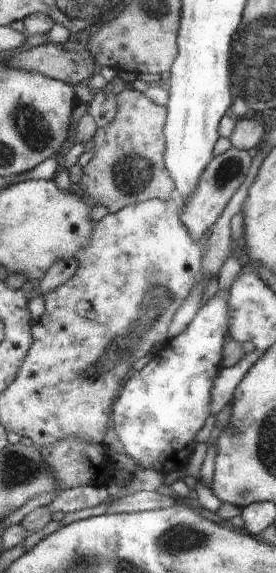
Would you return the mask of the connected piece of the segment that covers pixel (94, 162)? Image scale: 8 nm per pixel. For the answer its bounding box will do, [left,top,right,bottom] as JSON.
[82,88,175,213]

